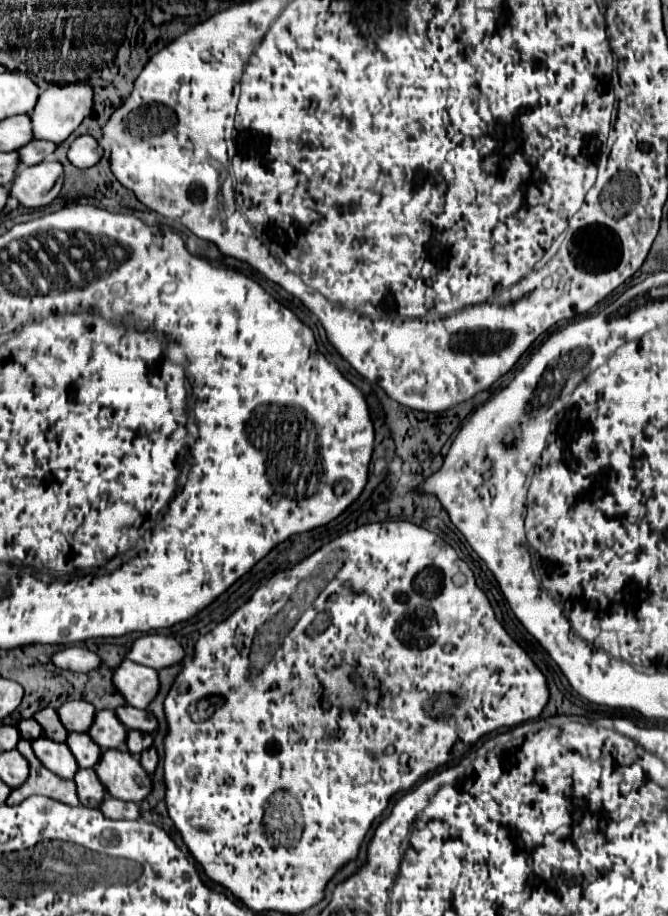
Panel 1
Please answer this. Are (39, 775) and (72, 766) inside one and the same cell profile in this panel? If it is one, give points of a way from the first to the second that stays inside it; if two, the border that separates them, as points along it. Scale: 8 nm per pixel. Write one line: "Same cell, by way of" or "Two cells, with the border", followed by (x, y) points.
Two cells, with the border (31, 742), (36, 757), (46, 769), (55, 773), (58, 777), (62, 777), (62, 779), (74, 780)

